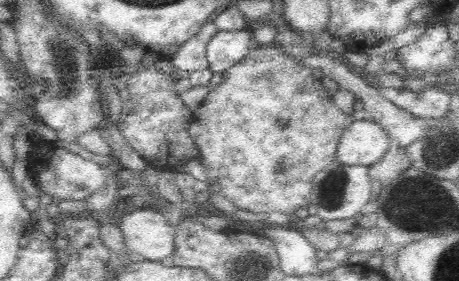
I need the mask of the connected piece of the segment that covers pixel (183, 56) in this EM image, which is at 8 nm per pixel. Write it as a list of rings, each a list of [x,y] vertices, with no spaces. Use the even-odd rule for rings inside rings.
[[[208,21],[190,40],[171,50],[169,57],[175,65],[176,72],[186,70],[186,72],[191,73],[195,70],[209,68],[208,59],[206,58],[206,46],[208,40],[216,34],[216,31],[216,25],[212,21]]]

